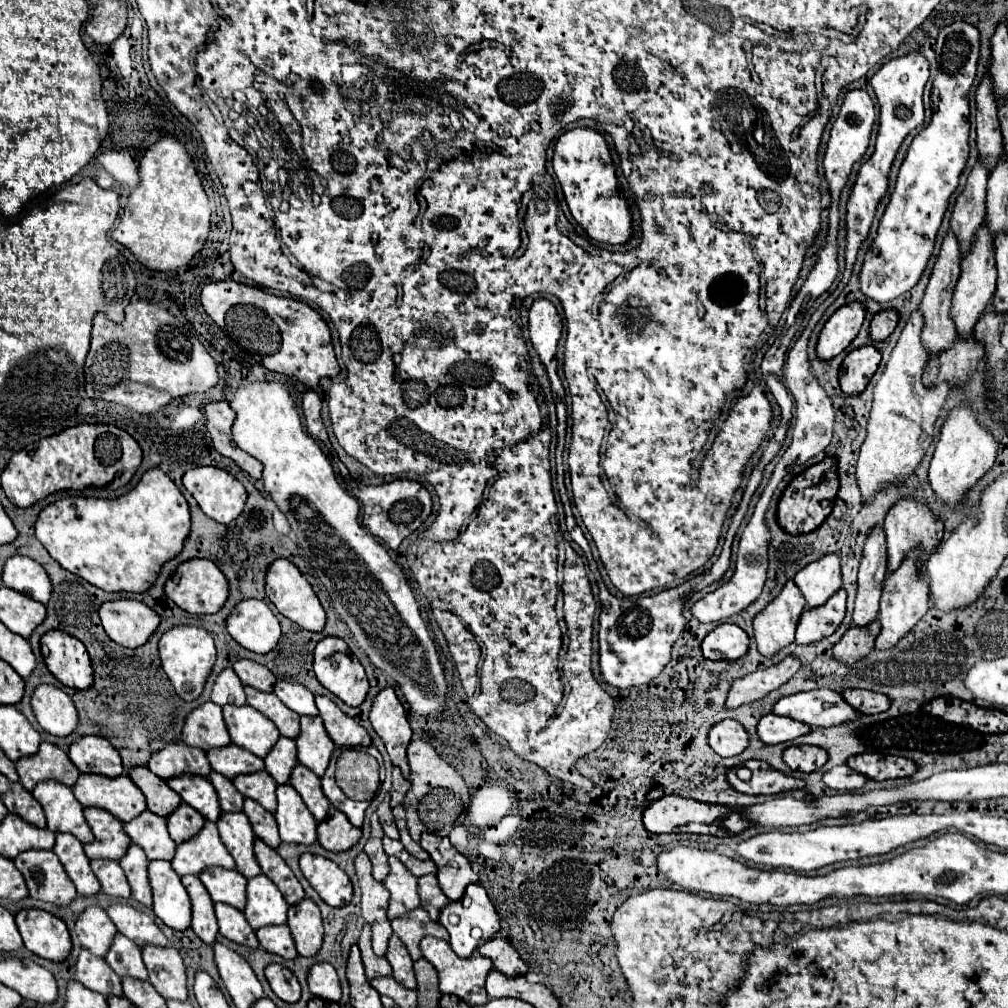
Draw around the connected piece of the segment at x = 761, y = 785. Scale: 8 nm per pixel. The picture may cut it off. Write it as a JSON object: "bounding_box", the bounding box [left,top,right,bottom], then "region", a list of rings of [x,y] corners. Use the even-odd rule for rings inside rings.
{"bounding_box":[727,759,805,795],"region":[[[753,759],[753,761],[747,761],[745,767],[749,767],[753,771],[753,777],[749,781],[741,781],[737,777],[737,767],[729,769],[729,773],[727,773],[727,779],[729,779],[731,787],[741,791],[741,793],[747,793],[747,795],[775,795],[775,793],[785,793],[785,791],[805,787],[803,779],[789,777],[789,775],[773,769],[765,761],[755,761]]]}

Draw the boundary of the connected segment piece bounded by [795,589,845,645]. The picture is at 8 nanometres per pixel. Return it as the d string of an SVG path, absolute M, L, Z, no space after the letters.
M837 591L823 607L803 611L797 625L797 645L809 645L835 633L845 619L845 591Z

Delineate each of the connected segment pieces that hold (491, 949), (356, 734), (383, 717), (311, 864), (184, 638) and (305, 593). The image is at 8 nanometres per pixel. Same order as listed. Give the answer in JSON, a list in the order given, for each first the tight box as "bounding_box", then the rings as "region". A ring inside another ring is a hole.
[{"bounding_box":[479,939,527,977],"region":[[[491,939],[487,943],[483,943],[479,947],[479,953],[489,957],[495,965],[497,971],[501,971],[507,977],[517,977],[517,975],[525,975],[527,973],[527,963],[519,957],[519,953],[513,949],[513,945],[509,945],[503,939]]]},{"bounding_box":[315,695,371,747],"region":[[[317,695],[315,703],[325,723],[325,729],[337,747],[369,747],[371,745],[369,733],[353,717],[347,717],[329,697]]]},{"bounding_box":[369,687,411,779],"region":[[[391,687],[383,689],[375,697],[369,719],[377,735],[383,739],[393,765],[397,765],[403,771],[403,777],[409,779],[409,765],[407,765],[405,749],[411,741],[411,727],[409,727],[405,709],[397,701],[397,695]]]},{"bounding_box":[301,853,353,907],"region":[[[305,853],[301,857],[301,871],[309,885],[319,893],[319,897],[331,907],[343,907],[353,897],[353,887],[345,871],[341,871],[333,861]]]},{"bounding_box":[159,625,215,701],"region":[[[183,625],[183,627],[173,627],[171,631],[167,631],[161,641],[159,641],[159,655],[161,655],[161,665],[163,671],[167,673],[175,693],[185,699],[185,701],[193,701],[203,693],[205,681],[215,665],[215,645],[213,645],[213,637],[201,629],[201,627],[191,627],[191,625]]]},{"bounding_box":[267,559,325,633],"region":[[[277,559],[269,571],[267,571],[267,597],[269,601],[277,607],[277,611],[281,615],[285,615],[287,619],[291,619],[293,623],[297,623],[299,627],[307,629],[307,631],[313,631],[313,633],[319,633],[323,631],[325,627],[325,609],[321,607],[315,591],[311,589],[309,581],[299,573],[299,569],[289,563],[287,559]]]}]

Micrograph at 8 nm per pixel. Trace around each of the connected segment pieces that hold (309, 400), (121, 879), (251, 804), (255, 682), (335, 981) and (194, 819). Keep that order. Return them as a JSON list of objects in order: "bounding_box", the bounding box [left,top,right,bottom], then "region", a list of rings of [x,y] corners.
[{"bounding_box":[303,391,325,437],"region":[[[307,391],[303,395],[303,417],[305,417],[307,431],[313,437],[319,437],[325,425],[321,421],[321,397],[315,391]]]},{"bounding_box":[91,859,131,899],"region":[[[97,859],[91,863],[91,869],[93,869],[95,877],[99,879],[103,893],[107,893],[111,897],[125,897],[125,899],[131,895],[127,877],[117,861]]]},{"bounding_box":[243,799,281,849],"region":[[[245,799],[245,809],[243,811],[249,817],[257,839],[261,839],[263,843],[267,843],[273,849],[279,847],[281,839],[279,839],[279,831],[277,831],[277,823],[275,823],[273,813],[269,813],[267,809],[263,809],[253,799]]]},{"bounding_box":[233,659,275,693],"region":[[[239,659],[233,663],[233,669],[237,671],[237,677],[241,679],[243,685],[249,685],[249,687],[255,687],[259,691],[265,691],[265,693],[271,693],[273,691],[273,685],[275,685],[275,675],[255,663],[255,661],[247,661],[247,659]]]},{"bounding_box":[309,963,341,1001],"region":[[[317,963],[309,971],[309,989],[315,997],[325,999],[325,1001],[339,1001],[341,999],[341,987],[339,987],[339,977],[335,969],[329,963]]]},{"bounding_box":[167,803,205,845],"region":[[[181,803],[169,817],[167,817],[167,825],[169,825],[169,833],[171,839],[179,845],[183,841],[189,841],[193,835],[197,835],[203,825],[205,819],[203,815],[195,813],[193,807],[189,807],[187,803]]]}]

